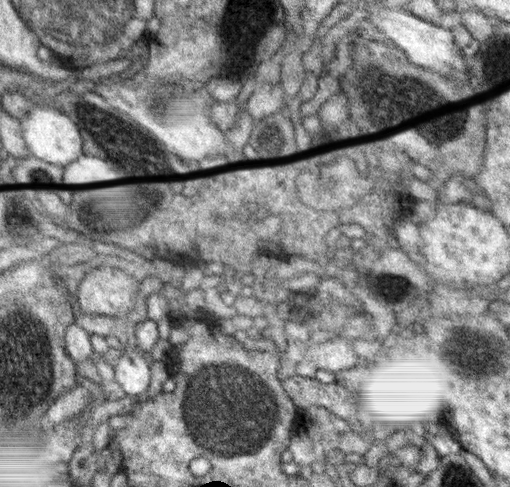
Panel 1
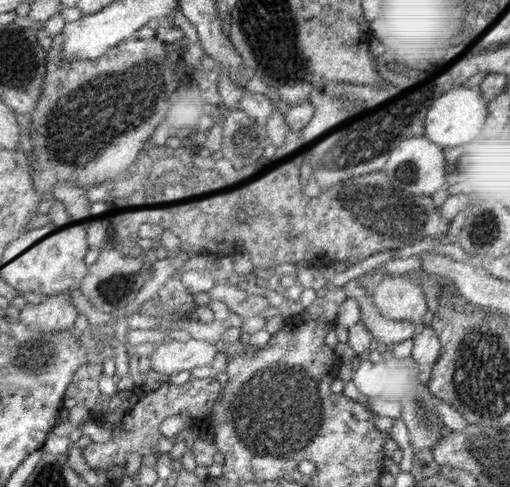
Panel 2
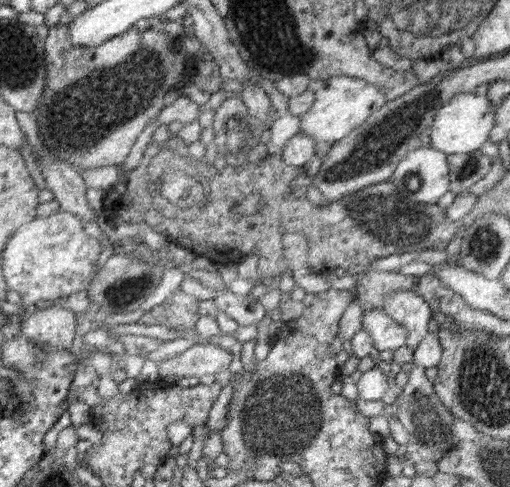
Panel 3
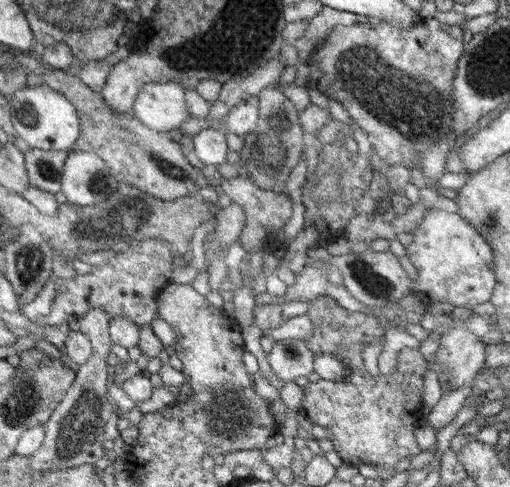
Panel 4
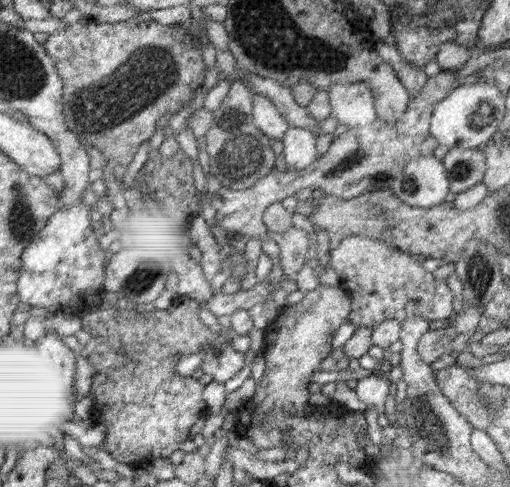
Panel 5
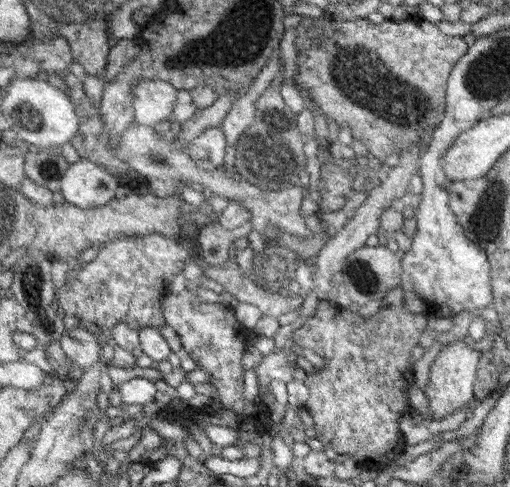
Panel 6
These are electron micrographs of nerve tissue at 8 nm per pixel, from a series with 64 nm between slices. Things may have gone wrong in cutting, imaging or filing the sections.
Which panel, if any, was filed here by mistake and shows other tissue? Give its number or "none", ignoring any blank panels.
none

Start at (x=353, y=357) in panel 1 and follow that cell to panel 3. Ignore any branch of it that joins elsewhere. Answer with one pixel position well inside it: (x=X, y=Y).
(x=202, y=360)

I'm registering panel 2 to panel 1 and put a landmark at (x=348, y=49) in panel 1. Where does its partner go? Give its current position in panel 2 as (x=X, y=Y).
(x=166, y=50)

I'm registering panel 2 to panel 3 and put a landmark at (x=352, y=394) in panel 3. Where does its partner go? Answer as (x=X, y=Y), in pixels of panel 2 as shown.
(x=350, y=389)

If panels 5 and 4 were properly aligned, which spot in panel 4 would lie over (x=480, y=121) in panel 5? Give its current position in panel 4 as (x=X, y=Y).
(x=29, y=121)

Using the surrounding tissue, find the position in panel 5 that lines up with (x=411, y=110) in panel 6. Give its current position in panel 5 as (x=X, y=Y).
(x=98, y=110)

